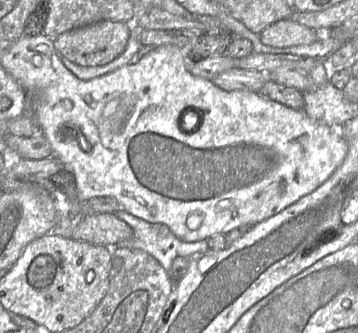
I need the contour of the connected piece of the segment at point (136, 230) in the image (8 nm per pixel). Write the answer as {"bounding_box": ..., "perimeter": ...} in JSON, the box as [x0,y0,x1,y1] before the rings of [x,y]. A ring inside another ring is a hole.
{"bounding_box":[116,209,208,271],"perimeter":[[[124,209],[116,212],[116,215],[123,220],[127,225],[129,225],[133,234],[132,237],[128,240],[125,240],[116,246],[122,246],[127,248],[135,248],[144,250],[147,253],[151,254],[167,271],[170,269],[173,261],[177,257],[188,257],[193,258],[197,255],[202,255],[208,252],[208,243],[206,240],[186,242],[178,238],[168,226],[161,223],[151,223],[146,220],[143,220]]]}

